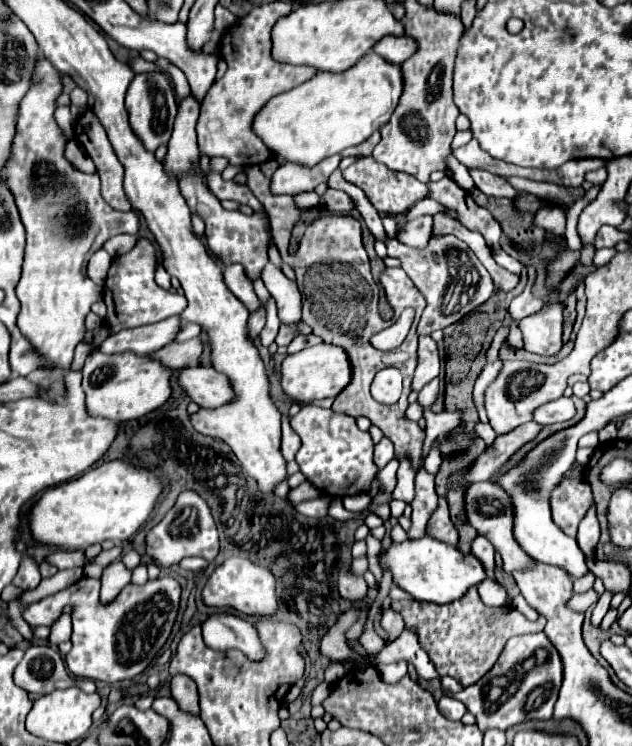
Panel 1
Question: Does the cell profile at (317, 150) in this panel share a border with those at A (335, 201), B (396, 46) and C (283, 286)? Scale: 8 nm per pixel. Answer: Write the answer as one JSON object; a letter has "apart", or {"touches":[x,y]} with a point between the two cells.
{"A":"apart","B":{"touches":[386,58]},"C":"apart"}

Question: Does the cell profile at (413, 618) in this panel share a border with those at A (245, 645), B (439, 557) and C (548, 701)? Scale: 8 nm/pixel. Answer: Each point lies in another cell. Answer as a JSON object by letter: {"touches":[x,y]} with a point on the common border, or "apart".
{"A":"apart","B":{"touches":[451,601]},"C":{"touches":[501,653]}}

